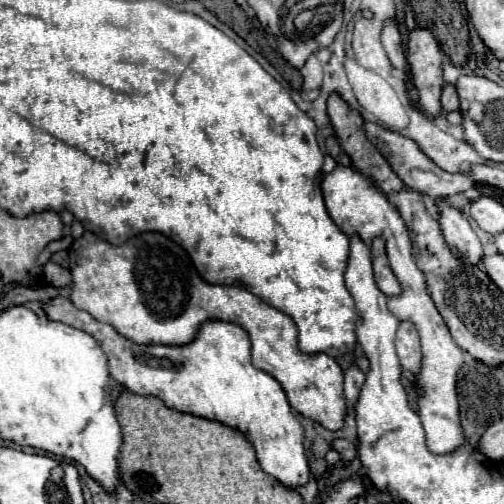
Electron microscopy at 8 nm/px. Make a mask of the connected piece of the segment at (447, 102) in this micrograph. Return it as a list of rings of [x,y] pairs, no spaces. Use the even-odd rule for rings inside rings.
[[[447,83],[447,85],[443,87],[443,95],[441,95],[441,107],[443,107],[443,111],[445,111],[445,113],[449,113],[449,111],[457,111],[457,109],[459,109],[459,97],[457,97],[457,89],[455,89],[451,83]]]

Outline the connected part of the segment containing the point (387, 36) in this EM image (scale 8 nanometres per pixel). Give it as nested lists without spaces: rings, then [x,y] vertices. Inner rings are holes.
[[[387,19],[383,23],[381,41],[383,41],[383,47],[389,55],[389,59],[391,59],[391,65],[405,71],[405,53],[403,53],[403,45],[401,45],[401,35],[399,35],[397,23],[393,19]]]

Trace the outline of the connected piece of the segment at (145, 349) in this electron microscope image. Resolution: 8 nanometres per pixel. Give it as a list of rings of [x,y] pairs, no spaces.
[[[55,297],[45,305],[45,311],[53,321],[63,321],[65,325],[93,335],[109,357],[111,375],[125,389],[137,395],[159,397],[175,411],[219,421],[241,431],[255,447],[261,469],[283,487],[297,489],[309,481],[311,471],[307,471],[309,463],[303,447],[303,425],[293,415],[279,381],[251,365],[251,343],[243,327],[225,321],[207,321],[189,345],[137,345],[131,339],[121,337],[111,325],[77,309],[65,297]]]

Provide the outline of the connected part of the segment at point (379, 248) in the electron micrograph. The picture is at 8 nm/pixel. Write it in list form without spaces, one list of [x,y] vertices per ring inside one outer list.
[[[375,237],[371,243],[371,255],[373,255],[373,271],[375,271],[375,281],[377,287],[387,295],[399,295],[401,293],[401,285],[395,277],[395,273],[391,271],[387,253],[385,253],[385,241],[381,237]]]

